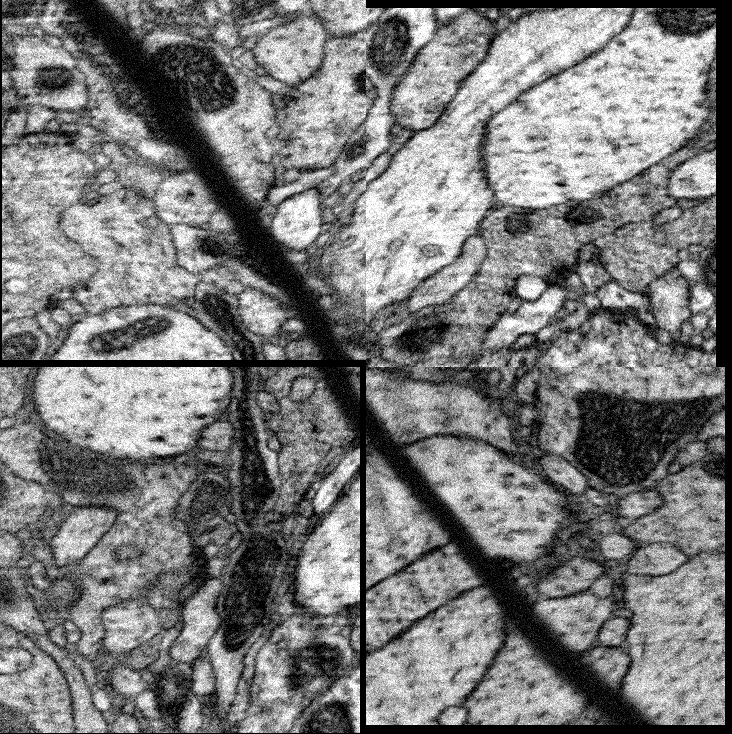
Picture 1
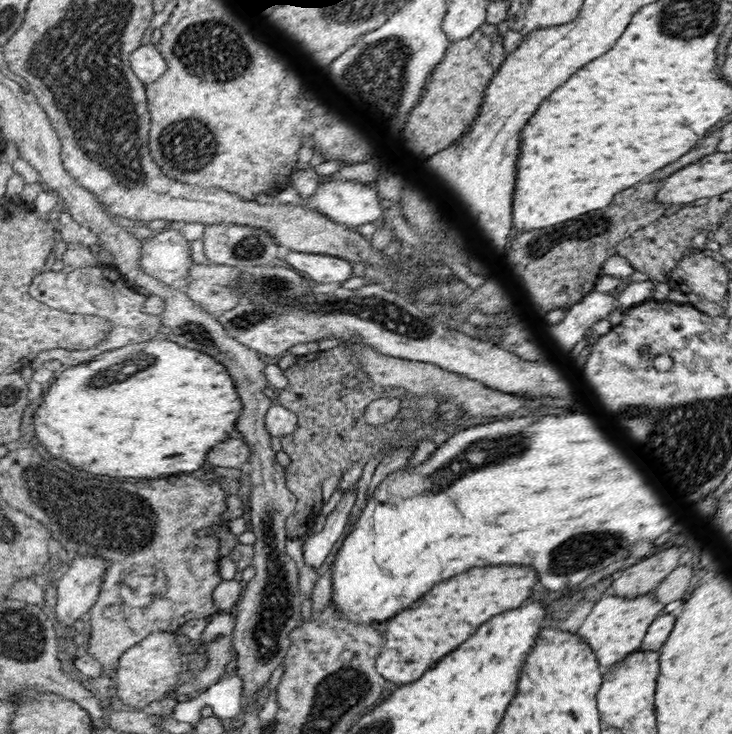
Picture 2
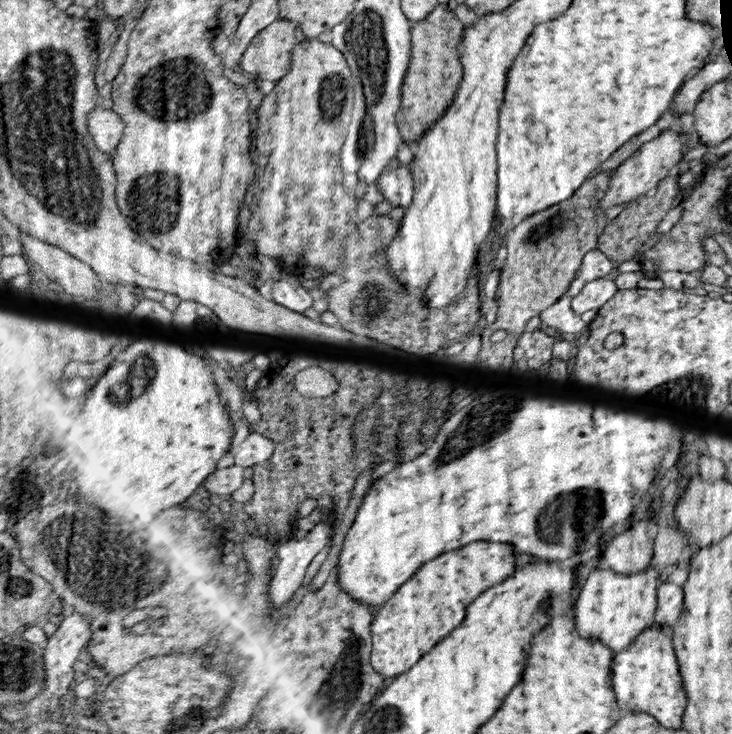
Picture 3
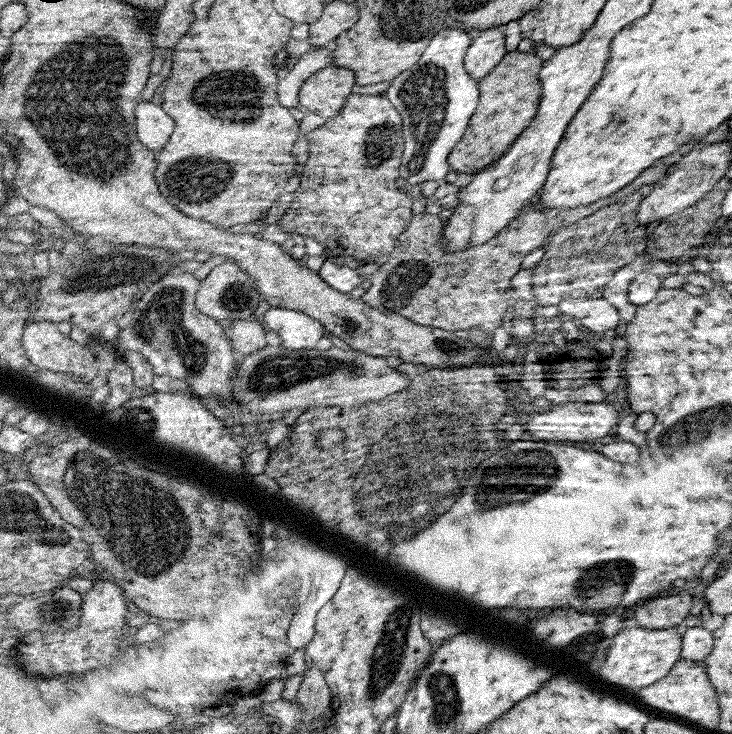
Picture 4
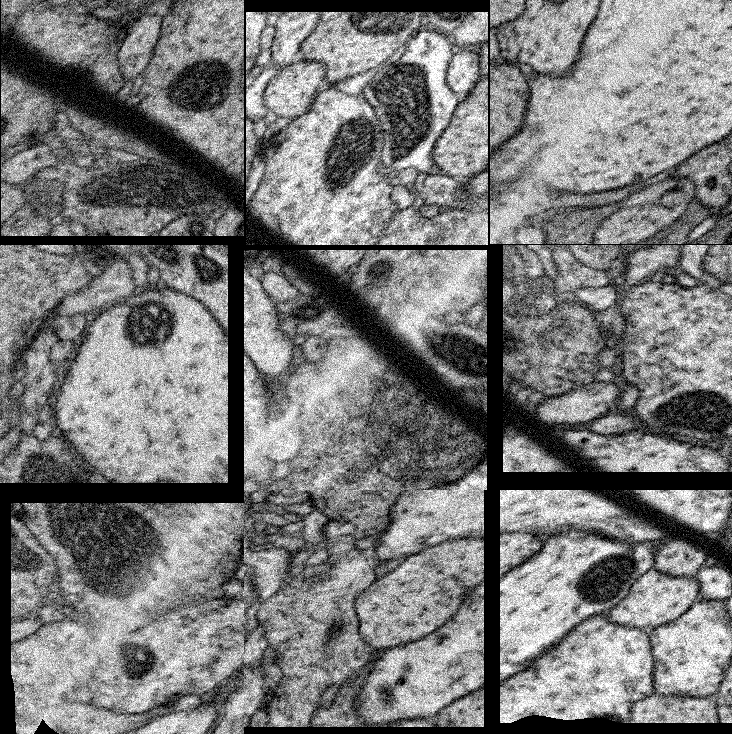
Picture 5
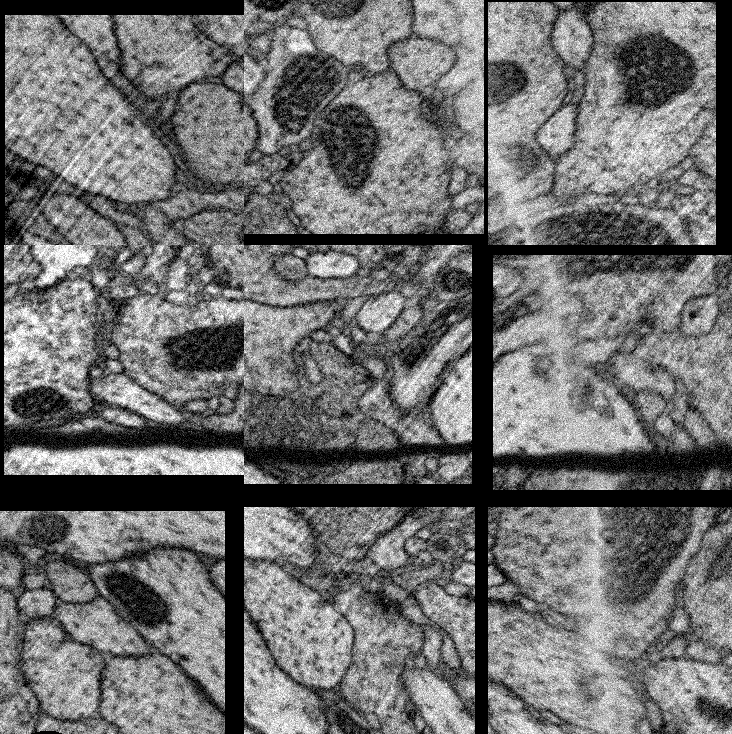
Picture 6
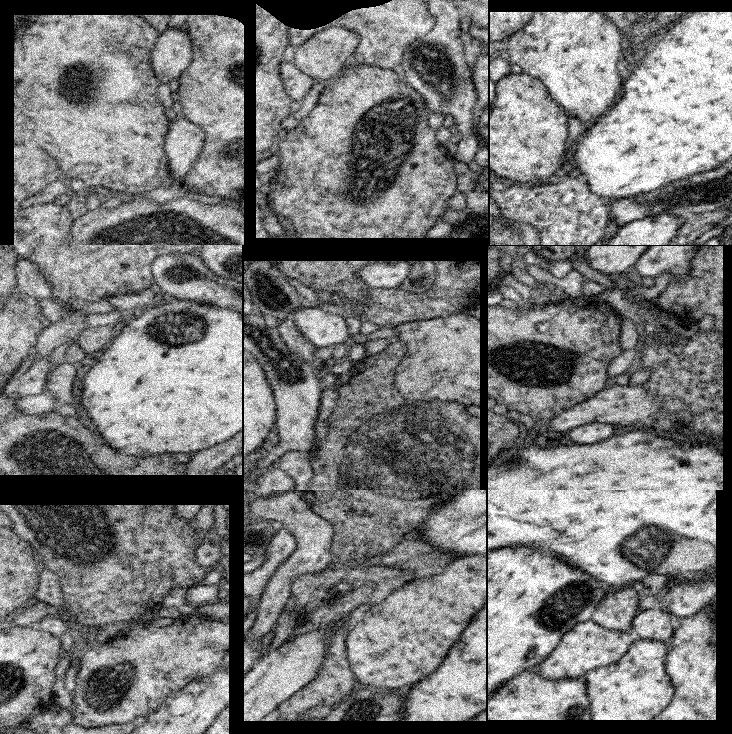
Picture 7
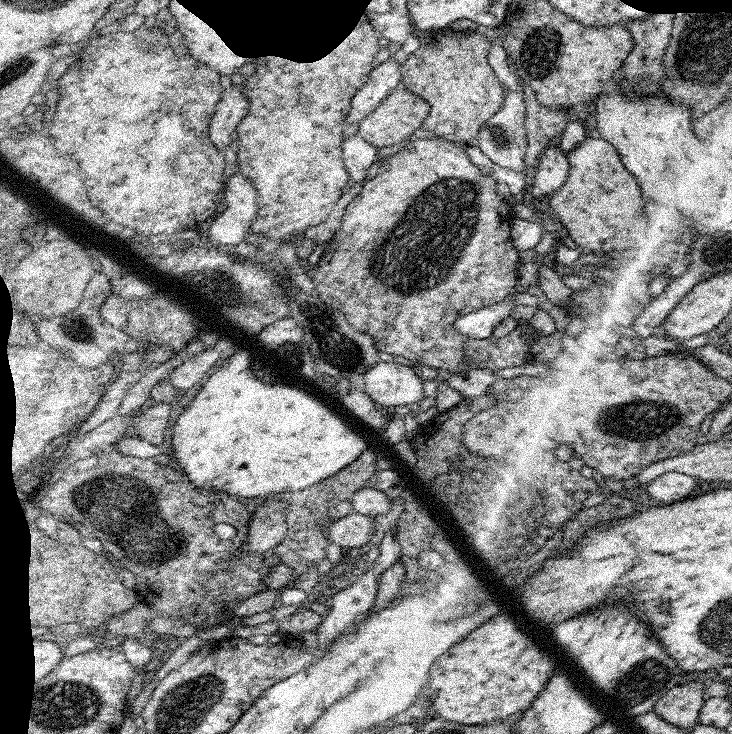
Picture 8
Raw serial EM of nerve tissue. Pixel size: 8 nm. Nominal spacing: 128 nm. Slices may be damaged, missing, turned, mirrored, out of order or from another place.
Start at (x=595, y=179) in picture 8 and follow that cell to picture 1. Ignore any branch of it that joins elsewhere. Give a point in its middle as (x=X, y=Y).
(x=425, y=97)

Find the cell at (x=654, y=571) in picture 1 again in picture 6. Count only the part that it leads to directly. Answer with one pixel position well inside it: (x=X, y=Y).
(x=2, y=567)

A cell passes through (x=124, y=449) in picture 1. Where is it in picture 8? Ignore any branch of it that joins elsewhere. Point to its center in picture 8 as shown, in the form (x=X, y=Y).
(x=290, y=412)

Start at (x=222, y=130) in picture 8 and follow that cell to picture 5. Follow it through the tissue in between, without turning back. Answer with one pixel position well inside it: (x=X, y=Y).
(x=142, y=39)

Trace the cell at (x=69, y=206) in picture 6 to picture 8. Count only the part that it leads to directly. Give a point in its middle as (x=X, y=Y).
(x=703, y=309)

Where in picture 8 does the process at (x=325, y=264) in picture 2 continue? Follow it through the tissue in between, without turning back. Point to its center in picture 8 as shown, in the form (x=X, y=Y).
(x=395, y=385)

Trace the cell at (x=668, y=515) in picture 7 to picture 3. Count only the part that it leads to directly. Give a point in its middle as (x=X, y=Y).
(x=534, y=457)

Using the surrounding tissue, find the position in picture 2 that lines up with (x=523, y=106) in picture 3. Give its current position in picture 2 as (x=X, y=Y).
(x=562, y=135)

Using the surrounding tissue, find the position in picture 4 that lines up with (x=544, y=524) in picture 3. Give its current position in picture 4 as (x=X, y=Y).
(x=571, y=586)

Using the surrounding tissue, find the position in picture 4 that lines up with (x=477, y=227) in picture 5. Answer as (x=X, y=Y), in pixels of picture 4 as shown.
(x=505, y=226)

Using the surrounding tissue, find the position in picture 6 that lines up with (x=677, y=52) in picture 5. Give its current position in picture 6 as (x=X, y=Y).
(x=37, y=53)

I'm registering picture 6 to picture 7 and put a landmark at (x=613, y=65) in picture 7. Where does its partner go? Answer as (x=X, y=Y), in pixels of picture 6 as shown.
(x=114, y=53)

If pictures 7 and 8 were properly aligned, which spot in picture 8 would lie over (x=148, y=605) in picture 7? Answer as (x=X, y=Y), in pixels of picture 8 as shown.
(x=227, y=625)

